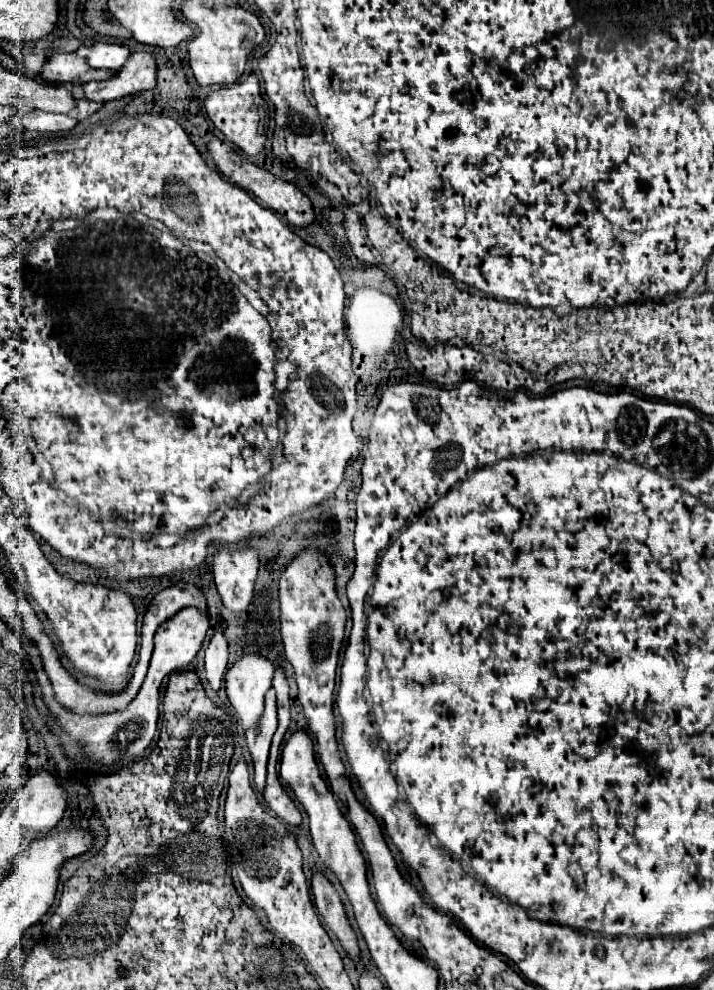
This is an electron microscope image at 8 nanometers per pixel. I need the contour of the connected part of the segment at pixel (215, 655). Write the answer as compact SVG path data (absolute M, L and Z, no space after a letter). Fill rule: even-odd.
M217 633L211 637L205 649L205 679L213 693L217 693L221 687L221 679L227 671L227 663L229 663L227 639L221 633Z

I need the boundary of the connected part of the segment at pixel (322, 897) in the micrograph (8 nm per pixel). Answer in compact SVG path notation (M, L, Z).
M315 873L311 879L311 891L313 891L313 901L317 907L317 913L323 917L325 927L339 939L345 953L353 961L359 961L357 937L355 937L355 933L347 921L345 909L339 901L339 895L331 887L331 883L321 873Z

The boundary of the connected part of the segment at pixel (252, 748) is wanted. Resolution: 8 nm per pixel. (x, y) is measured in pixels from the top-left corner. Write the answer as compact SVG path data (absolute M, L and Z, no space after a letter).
M269 689L265 695L265 711L255 729L249 729L247 735L247 747L253 757L253 779L255 779L255 789L259 795L263 795L265 789L265 767L267 767L267 755L269 755L269 745L271 737L277 729L277 703L275 703L275 691Z

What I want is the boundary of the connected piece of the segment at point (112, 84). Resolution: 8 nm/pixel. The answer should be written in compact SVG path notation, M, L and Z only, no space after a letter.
M147 51L133 53L127 63L107 81L83 83L83 97L95 103L107 103L113 99L123 99L127 95L153 89L155 87L155 57Z

